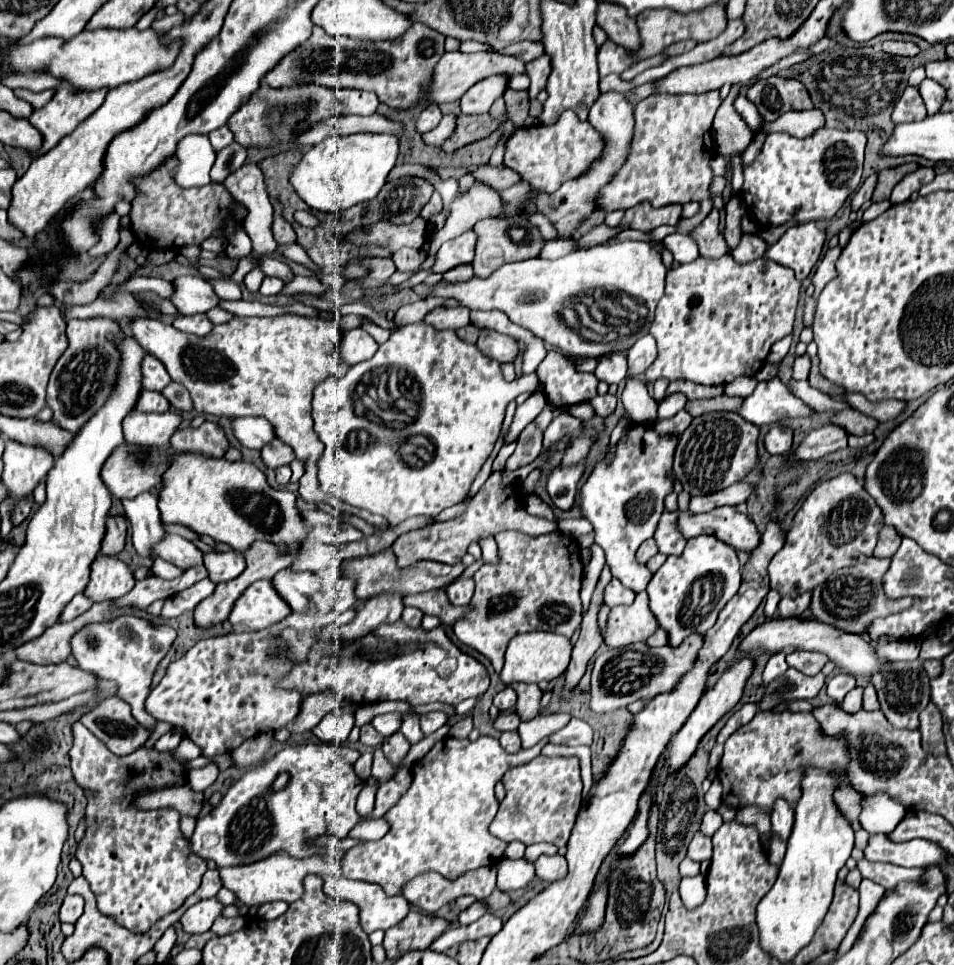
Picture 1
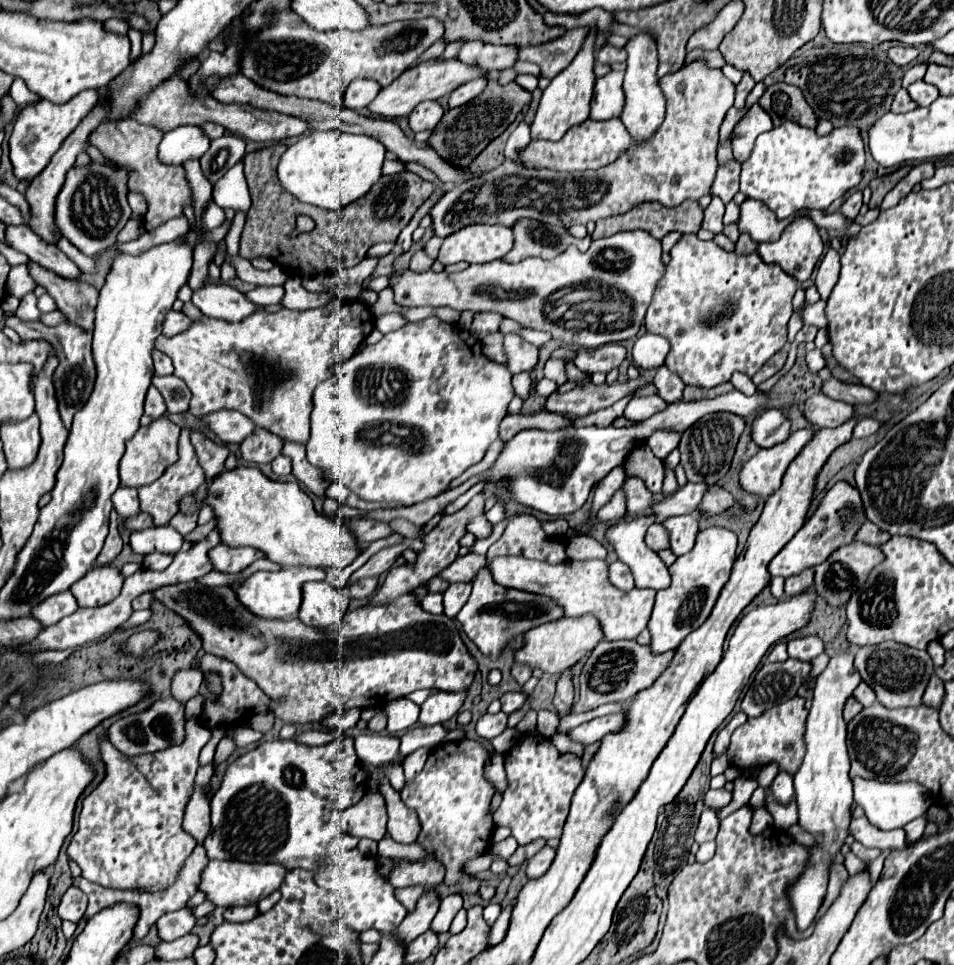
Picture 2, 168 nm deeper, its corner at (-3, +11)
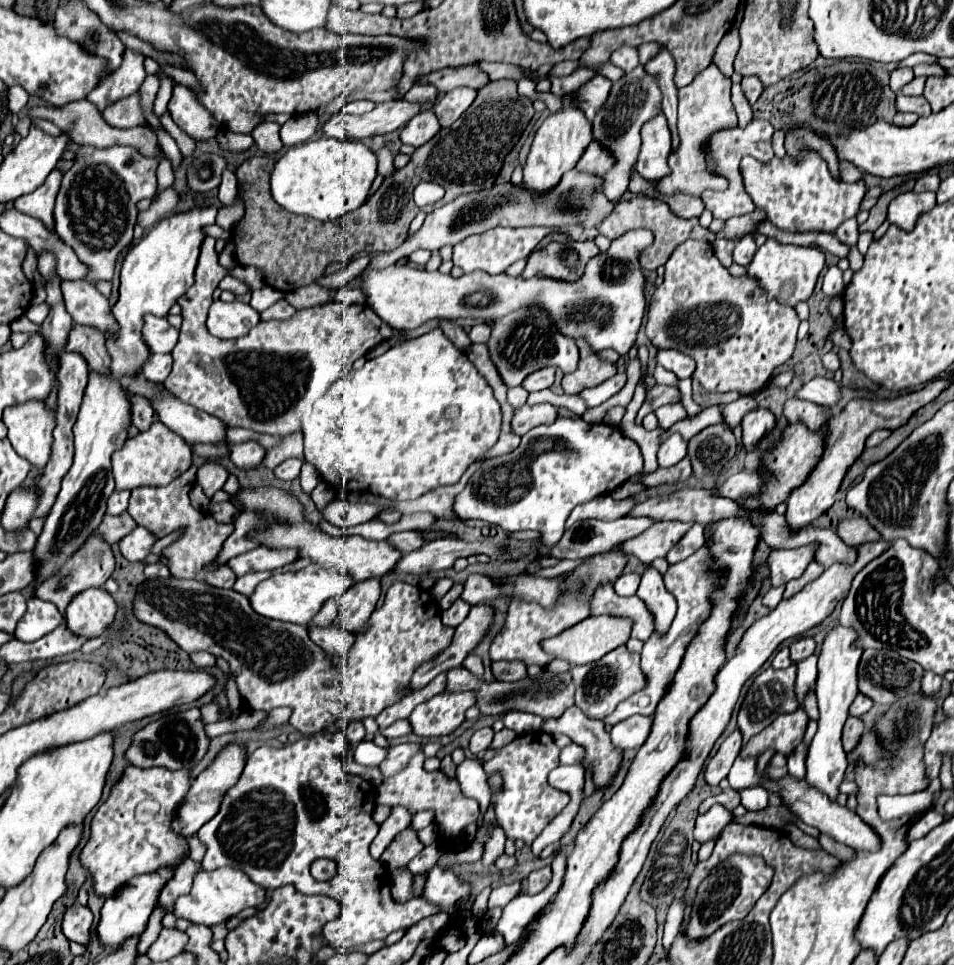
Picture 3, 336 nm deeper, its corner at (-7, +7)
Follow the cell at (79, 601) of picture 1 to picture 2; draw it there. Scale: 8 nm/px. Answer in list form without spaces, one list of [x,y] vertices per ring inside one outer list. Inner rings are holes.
[[[61,592],[37,604],[37,608],[33,608],[33,618],[37,618],[45,626],[51,626],[51,624],[57,624],[57,620],[73,614],[77,608],[79,608],[77,598],[71,592]]]

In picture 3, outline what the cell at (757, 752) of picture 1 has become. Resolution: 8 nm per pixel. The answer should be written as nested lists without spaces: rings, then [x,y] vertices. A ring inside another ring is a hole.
[[[795,710],[793,714],[781,714],[765,732],[753,736],[749,744],[741,750],[741,756],[757,756],[767,748],[775,748],[777,752],[791,754],[793,748],[803,740],[807,730],[807,714],[805,710]]]

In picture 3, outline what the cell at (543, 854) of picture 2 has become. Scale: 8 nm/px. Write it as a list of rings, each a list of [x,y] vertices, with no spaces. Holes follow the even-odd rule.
[[[551,866],[531,872],[527,878],[527,894],[537,894],[537,892],[545,890],[549,882],[551,882]]]

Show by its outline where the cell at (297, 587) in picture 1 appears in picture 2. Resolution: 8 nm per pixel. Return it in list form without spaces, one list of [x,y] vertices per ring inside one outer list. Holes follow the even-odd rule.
[[[327,580],[305,582],[303,600],[299,608],[299,620],[307,626],[329,628],[339,624],[349,606],[349,596],[343,590],[333,588]]]

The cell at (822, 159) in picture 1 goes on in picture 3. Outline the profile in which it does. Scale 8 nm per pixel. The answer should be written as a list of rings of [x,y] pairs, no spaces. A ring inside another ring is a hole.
[[[813,152],[801,160],[801,164],[793,164],[789,156],[781,162],[773,158],[769,164],[757,164],[751,156],[741,160],[741,176],[745,184],[745,192],[753,198],[755,206],[767,212],[767,220],[781,230],[789,232],[805,232],[805,230],[825,230],[833,232],[843,220],[855,218],[861,206],[861,200],[867,192],[865,182],[837,182],[829,176],[827,164],[817,160]]]

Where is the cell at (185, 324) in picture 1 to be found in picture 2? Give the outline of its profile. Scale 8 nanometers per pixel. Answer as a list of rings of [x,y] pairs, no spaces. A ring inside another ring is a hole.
[[[171,310],[171,312],[167,314],[167,318],[165,318],[163,334],[165,334],[165,336],[179,334],[179,332],[187,330],[191,324],[193,324],[193,320],[191,320],[185,312],[175,312],[175,310]]]

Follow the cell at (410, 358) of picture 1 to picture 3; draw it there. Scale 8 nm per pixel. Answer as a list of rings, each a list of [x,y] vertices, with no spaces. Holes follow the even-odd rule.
[[[433,330],[415,340],[391,346],[383,356],[371,358],[361,370],[351,370],[339,378],[327,394],[313,406],[309,420],[301,426],[305,436],[305,460],[315,466],[325,482],[351,490],[369,492],[387,500],[417,500],[437,486],[455,484],[479,456],[499,438],[501,408],[491,386],[457,350],[441,330]]]

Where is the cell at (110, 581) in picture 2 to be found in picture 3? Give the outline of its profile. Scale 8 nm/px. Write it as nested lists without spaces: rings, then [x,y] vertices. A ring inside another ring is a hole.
[[[91,588],[69,604],[67,608],[67,628],[75,636],[83,636],[87,640],[99,638],[105,634],[109,624],[115,620],[115,600],[103,588]]]

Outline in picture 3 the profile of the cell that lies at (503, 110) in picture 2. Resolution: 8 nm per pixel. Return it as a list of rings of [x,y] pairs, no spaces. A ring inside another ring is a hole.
[[[515,80],[485,84],[481,90],[477,90],[475,102],[465,116],[461,116],[461,120],[449,128],[441,128],[427,144],[413,152],[405,168],[387,176],[379,190],[361,208],[347,212],[335,222],[319,222],[281,208],[269,192],[269,178],[275,160],[267,156],[249,158],[235,172],[239,178],[241,198],[245,202],[245,216],[239,222],[239,236],[237,226],[231,232],[235,242],[235,260],[239,260],[241,266],[259,268],[267,286],[289,292],[293,288],[313,284],[319,276],[323,276],[323,270],[331,262],[347,264],[359,252],[371,254],[379,250],[395,250],[407,240],[409,224],[421,210],[413,202],[413,188],[421,180],[437,182],[445,188],[445,196],[439,204],[447,204],[467,192],[493,188],[505,156],[521,138],[533,114],[533,102],[517,92]]]

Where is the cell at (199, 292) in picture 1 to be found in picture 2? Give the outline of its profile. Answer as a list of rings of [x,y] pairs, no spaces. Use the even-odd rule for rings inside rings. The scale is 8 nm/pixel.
[[[209,282],[193,292],[191,302],[209,318],[239,322],[257,310],[269,310],[249,302],[237,288],[223,282]]]

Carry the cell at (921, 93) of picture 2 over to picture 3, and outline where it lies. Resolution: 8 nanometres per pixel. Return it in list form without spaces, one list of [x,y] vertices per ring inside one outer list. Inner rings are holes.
[[[897,94],[897,98],[895,98],[895,110],[897,112],[915,112],[917,116],[929,116],[931,114],[931,108],[923,100],[923,96]]]

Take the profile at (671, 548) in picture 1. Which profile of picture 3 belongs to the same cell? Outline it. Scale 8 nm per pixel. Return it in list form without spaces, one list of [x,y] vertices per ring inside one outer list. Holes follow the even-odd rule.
[[[693,524],[691,530],[677,542],[677,546],[673,546],[669,550],[669,554],[665,556],[665,560],[669,564],[675,564],[679,560],[689,558],[691,554],[695,554],[701,546],[705,544],[705,534],[703,534],[703,526],[701,524]]]

